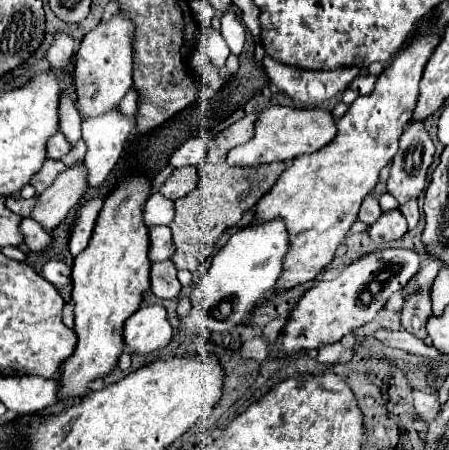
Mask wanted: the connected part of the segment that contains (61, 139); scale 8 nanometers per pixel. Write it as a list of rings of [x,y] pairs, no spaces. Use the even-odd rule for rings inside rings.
[[[58,133],[58,135],[54,135],[54,139],[50,139],[50,143],[48,143],[48,157],[50,159],[62,159],[68,151],[70,151],[70,143],[64,133]]]

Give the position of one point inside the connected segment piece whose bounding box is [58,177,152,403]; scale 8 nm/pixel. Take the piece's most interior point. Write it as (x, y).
(110, 275)

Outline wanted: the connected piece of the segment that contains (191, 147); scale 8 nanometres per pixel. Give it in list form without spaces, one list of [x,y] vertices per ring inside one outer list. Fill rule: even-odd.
[[[192,137],[174,151],[174,155],[170,157],[170,165],[172,167],[200,165],[204,157],[206,157],[206,143],[202,143],[200,137]]]

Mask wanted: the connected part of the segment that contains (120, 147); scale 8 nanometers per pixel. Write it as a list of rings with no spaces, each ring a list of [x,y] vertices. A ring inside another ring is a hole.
[[[112,109],[108,113],[102,113],[98,117],[88,117],[82,121],[82,139],[86,141],[88,145],[88,153],[84,157],[84,163],[90,171],[90,187],[98,187],[108,175],[110,171],[114,169],[114,165],[118,163],[122,151],[124,151],[124,143],[128,141],[130,133],[136,131],[138,127],[138,121],[134,115],[124,115],[120,113],[120,109]]]

